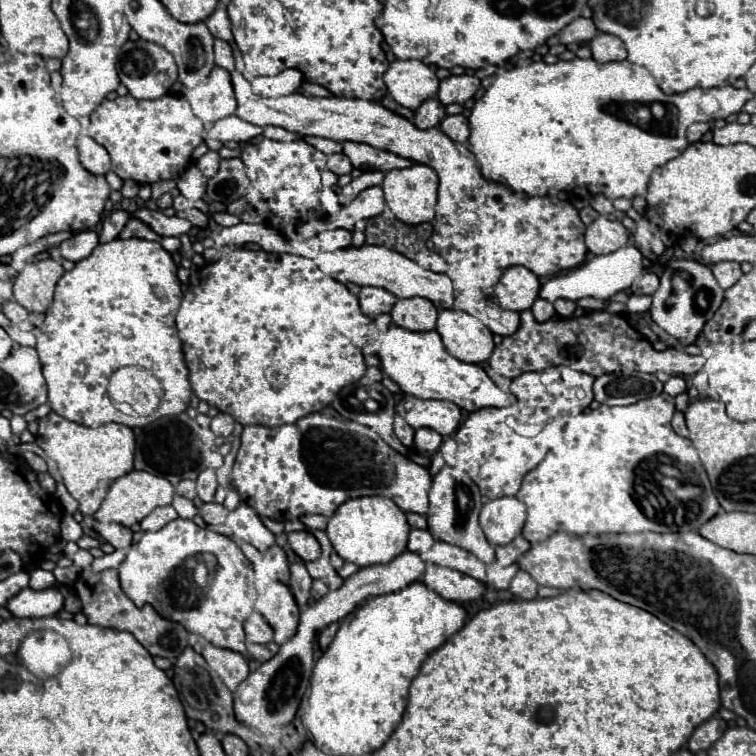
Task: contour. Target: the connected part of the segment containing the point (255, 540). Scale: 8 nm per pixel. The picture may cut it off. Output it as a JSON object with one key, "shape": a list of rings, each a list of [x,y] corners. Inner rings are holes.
{"shape":[[[242,503],[238,509],[234,509],[228,515],[226,525],[234,531],[234,535],[238,539],[242,539],[244,543],[250,543],[258,551],[266,551],[266,549],[270,549],[270,545],[276,543],[274,533],[270,533],[262,525],[258,513],[252,507],[248,507],[246,503]]]}

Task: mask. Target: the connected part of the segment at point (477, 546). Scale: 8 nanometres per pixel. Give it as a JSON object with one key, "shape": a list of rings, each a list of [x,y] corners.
{"shape":[[[442,467],[434,475],[434,483],[430,489],[430,513],[428,513],[428,531],[434,539],[446,541],[450,545],[458,545],[470,553],[474,553],[480,561],[492,565],[494,561],[494,545],[486,539],[482,533],[482,527],[478,523],[478,515],[484,501],[480,495],[478,485],[470,481],[470,475],[456,467]]]}

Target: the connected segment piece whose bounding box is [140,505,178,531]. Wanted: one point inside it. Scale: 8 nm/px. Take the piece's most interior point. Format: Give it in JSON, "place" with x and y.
{"place":[159,517]}

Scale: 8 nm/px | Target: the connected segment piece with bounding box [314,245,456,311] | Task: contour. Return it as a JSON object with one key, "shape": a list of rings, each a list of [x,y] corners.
{"shape":[[[362,245],[360,249],[348,247],[338,249],[332,253],[320,253],[316,259],[316,265],[330,275],[332,279],[340,283],[356,283],[360,287],[382,287],[390,293],[394,293],[398,299],[408,297],[424,297],[436,305],[436,309],[452,309],[456,301],[456,291],[452,285],[452,279],[444,273],[434,273],[424,267],[420,267],[416,261],[410,261],[408,257],[390,251],[388,247],[376,247],[376,245]]]}

